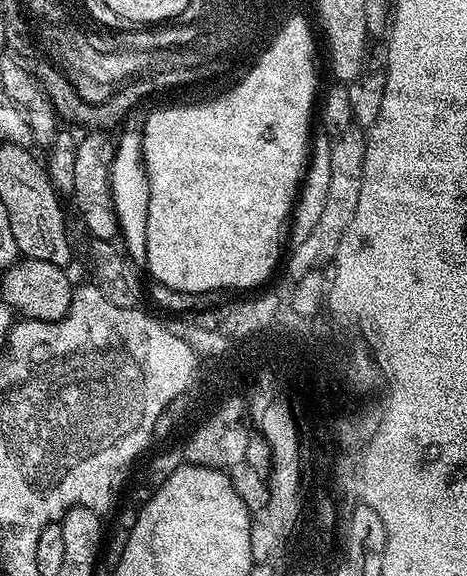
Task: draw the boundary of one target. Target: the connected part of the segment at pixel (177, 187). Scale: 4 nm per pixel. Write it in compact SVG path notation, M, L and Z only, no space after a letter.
M293 16L287 29L281 30L279 42L275 42L276 47L272 47L269 51L271 54L263 57L263 62L259 62L259 70L255 70L255 74L251 74L251 78L247 78L247 82L243 82L243 86L239 86L239 90L232 93L230 97L224 99L224 102L215 102L215 106L200 107L199 110L174 110L171 104L164 105L163 110L152 109L148 113L145 120L143 134L143 161L146 163L148 182L149 182L149 214L148 214L148 244L147 244L147 260L145 270L152 274L155 282L165 284L169 288L177 288L181 292L224 292L223 290L247 290L250 286L259 286L271 273L275 270L275 265L279 262L279 245L285 242L285 231L289 226L289 219L293 214L293 207L296 205L297 195L300 193L301 183L305 177L305 167L309 162L309 140L307 137L311 134L311 122L313 126L313 111L317 106L317 98L315 102L315 38L311 35L311 26L303 16Z

